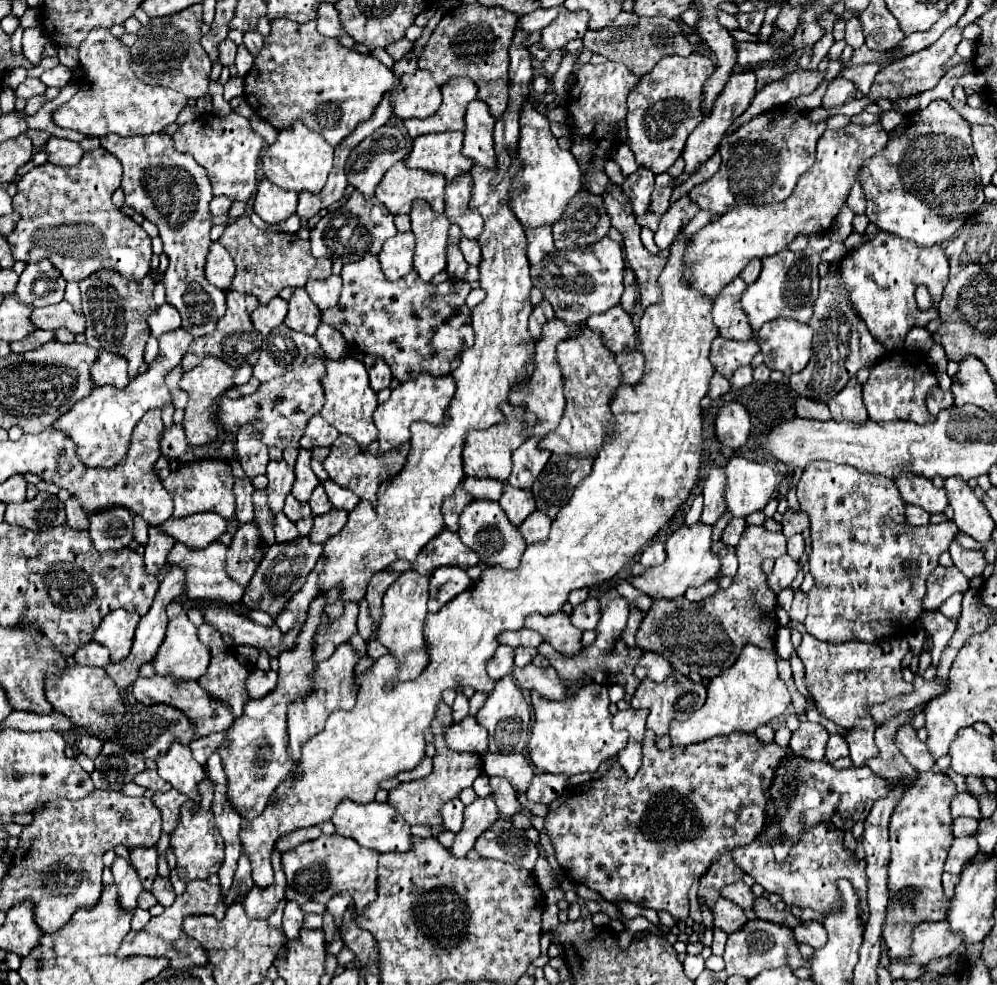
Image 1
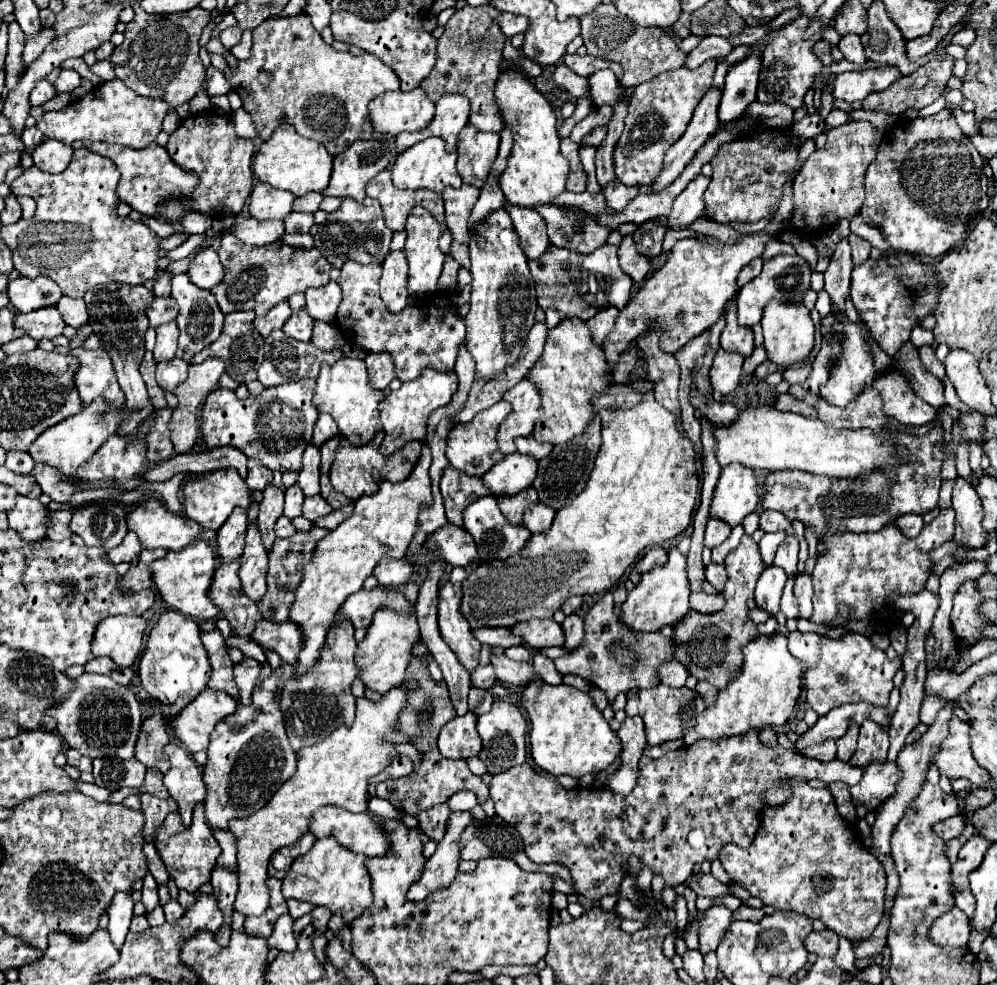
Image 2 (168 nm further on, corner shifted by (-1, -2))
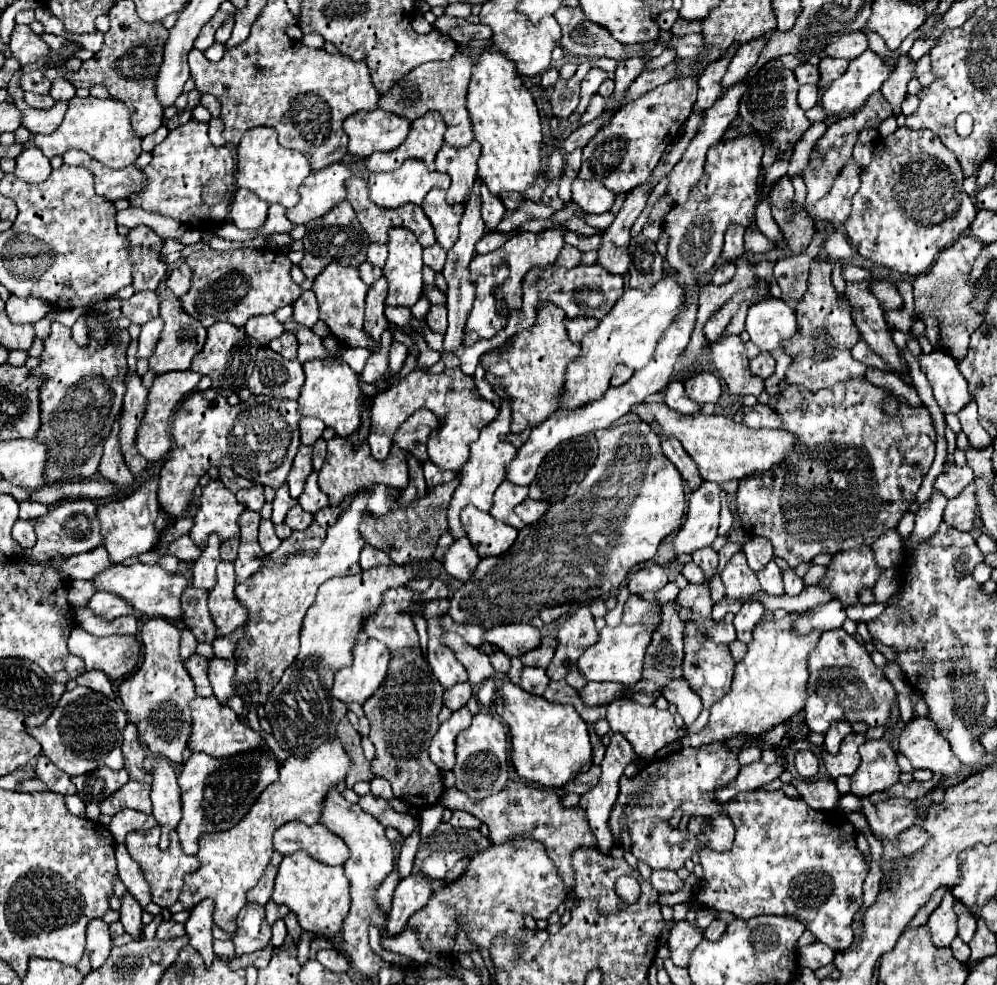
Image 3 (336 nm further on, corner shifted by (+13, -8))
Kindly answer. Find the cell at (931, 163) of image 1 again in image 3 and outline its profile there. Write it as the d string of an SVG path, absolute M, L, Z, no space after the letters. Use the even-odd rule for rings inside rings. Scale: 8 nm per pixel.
M898 128L874 148L870 166L860 174L860 190L844 224L850 244L866 260L904 276L930 270L936 256L972 224L976 206L962 190L964 174L956 156L932 130Z

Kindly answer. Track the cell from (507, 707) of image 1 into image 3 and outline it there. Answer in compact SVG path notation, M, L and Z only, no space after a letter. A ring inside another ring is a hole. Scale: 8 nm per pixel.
M478 712L472 718L472 724L468 730L460 732L456 738L456 788L466 792L472 800L482 800L490 794L496 794L506 786L508 782L508 754L506 754L506 730L502 722L498 722L494 716L486 712Z

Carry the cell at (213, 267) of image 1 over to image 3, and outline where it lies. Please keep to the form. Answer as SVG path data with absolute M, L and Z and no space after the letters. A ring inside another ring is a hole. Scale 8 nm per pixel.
M180 262L178 266L172 268L170 276L166 278L166 286L176 294L176 296L182 296L190 290L190 284L192 284L192 270Z

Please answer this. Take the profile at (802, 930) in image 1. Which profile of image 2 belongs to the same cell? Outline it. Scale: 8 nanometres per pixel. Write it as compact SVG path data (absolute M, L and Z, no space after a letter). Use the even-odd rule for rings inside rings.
M812 930L806 940L804 940L804 946L808 952L816 954L816 956L834 956L838 952L838 936L836 932L832 930Z

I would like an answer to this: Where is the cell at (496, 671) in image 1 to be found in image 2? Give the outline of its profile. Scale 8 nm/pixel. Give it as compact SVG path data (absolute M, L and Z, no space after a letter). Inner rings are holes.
M492 664L478 666L478 668L472 672L472 686L476 686L476 688L490 690L496 682L498 682L498 680L496 680L496 674L494 674Z

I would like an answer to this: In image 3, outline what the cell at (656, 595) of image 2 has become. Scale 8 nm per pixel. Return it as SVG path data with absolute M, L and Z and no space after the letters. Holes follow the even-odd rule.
M620 624L618 628L604 628L600 632L600 640L578 658L578 670L586 680L618 682L624 686L634 686L640 680L644 652L646 646L650 644L650 638L652 634L642 624L636 626Z

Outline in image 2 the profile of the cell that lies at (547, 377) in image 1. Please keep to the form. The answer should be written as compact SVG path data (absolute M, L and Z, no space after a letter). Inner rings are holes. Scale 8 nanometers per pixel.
M522 378L504 394L504 400L514 406L514 412L498 430L498 450L504 454L516 452L514 438L534 432L536 416L540 412L540 390L528 378Z

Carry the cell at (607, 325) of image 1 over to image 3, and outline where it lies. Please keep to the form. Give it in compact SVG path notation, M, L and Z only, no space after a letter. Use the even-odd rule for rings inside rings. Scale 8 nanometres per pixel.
M566 318L568 336L570 336L570 340L576 342L576 344L580 344L582 336L584 336L588 330L596 328L596 324L598 324L596 318Z

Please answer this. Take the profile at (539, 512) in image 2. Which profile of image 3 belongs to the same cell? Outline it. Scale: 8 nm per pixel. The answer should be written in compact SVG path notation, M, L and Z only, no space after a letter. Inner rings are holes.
M526 498L522 504L516 506L516 514L526 522L526 524L532 524L532 522L538 522L548 510L548 502L538 502L538 500L532 500L532 498Z

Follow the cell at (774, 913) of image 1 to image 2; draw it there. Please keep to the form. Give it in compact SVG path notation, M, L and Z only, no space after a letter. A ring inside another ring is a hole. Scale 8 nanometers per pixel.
M742 904L742 906L732 914L732 920L750 920L750 922L760 922L762 916L764 916L764 910L758 910L758 908L752 908L752 906Z

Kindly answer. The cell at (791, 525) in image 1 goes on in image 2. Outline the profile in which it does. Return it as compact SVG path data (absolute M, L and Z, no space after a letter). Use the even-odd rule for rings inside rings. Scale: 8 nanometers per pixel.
M788 534L784 544L776 552L774 566L780 566L780 568L786 570L788 576L794 576L794 574L798 574L796 564L798 564L798 536L796 534Z

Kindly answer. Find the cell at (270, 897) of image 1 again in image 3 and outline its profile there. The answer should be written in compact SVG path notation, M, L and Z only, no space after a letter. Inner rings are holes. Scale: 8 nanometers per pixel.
M247 903L237 916L236 956L252 954L254 950L262 950L262 946L270 944L270 926L266 921L263 906Z

